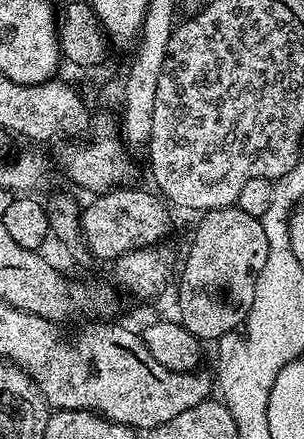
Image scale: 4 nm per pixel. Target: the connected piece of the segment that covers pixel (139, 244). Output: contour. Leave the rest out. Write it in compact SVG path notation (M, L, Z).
M115 188L99 194L81 211L82 236L89 253L95 259L113 260L133 250L157 246L170 230L167 203L157 193L134 188Z

